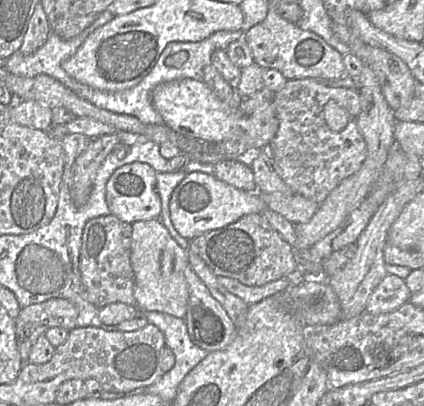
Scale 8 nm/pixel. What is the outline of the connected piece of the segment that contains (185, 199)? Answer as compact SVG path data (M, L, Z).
M192 172L174 189L170 202L170 218L176 231L185 239L194 238L222 228L248 214L261 214L267 209L258 192L237 189L213 174Z

